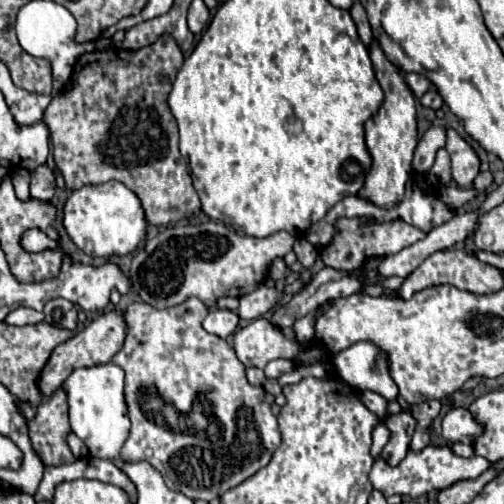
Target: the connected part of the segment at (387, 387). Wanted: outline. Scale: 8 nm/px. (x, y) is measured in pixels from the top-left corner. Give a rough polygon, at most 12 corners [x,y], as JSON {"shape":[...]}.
{"shape":[[356,342],[334,358],[342,380],[356,390],[396,400],[388,356]]}

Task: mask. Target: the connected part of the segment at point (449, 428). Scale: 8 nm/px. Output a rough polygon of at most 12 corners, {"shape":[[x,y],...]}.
{"shape":[[452,408],[442,420],[446,442],[472,444],[482,426],[466,408]]}

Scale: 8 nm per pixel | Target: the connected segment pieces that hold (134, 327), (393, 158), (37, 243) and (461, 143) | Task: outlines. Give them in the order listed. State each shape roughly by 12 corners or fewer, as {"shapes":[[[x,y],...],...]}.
{"shapes":[[[188,298],[130,304],[112,358],[148,460],[212,500],[280,446],[264,388]],[[370,44],[384,90],[364,124],[372,170],[358,192],[390,208],[404,198],[418,144],[416,100]],[[38,228],[24,232],[20,246],[26,252],[56,250],[50,240]],[[454,128],[446,150],[452,178],[468,188],[480,172],[480,158]]]}

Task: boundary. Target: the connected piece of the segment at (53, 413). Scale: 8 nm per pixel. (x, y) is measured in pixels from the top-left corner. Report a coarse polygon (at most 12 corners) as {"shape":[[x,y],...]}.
{"shape":[[58,390],[28,422],[46,466],[72,464],[68,404]]}

